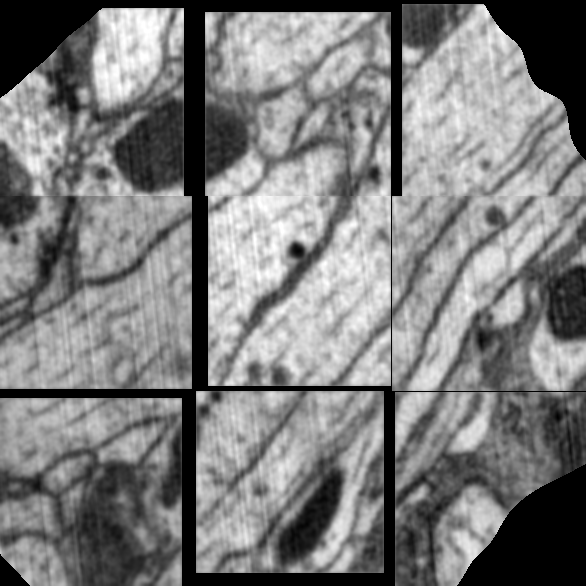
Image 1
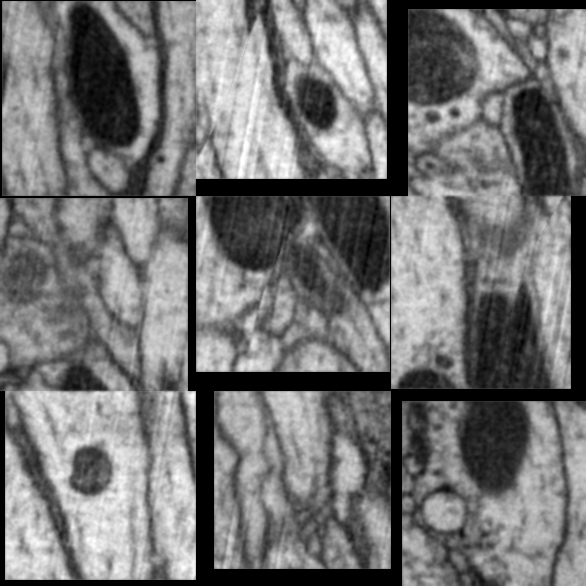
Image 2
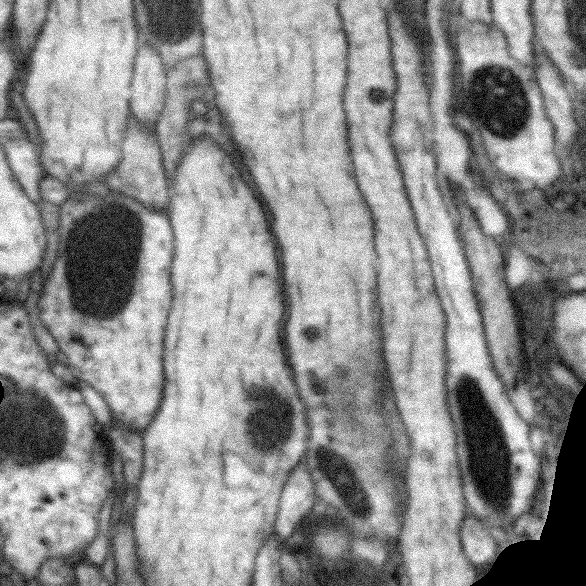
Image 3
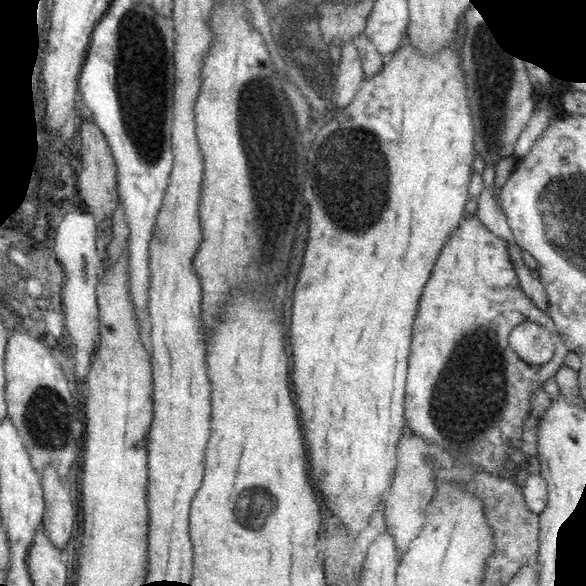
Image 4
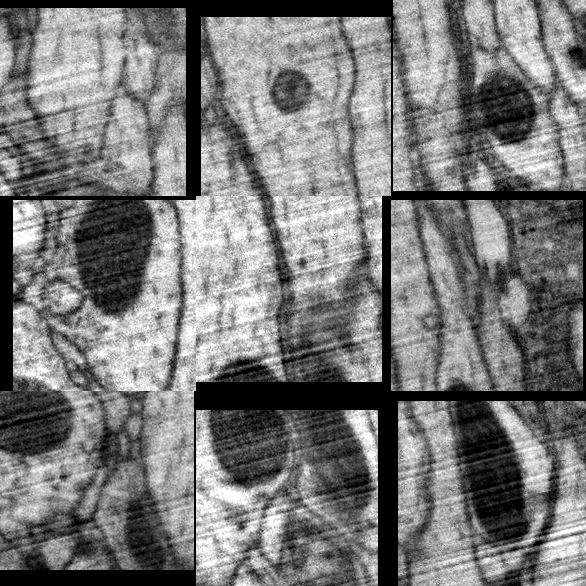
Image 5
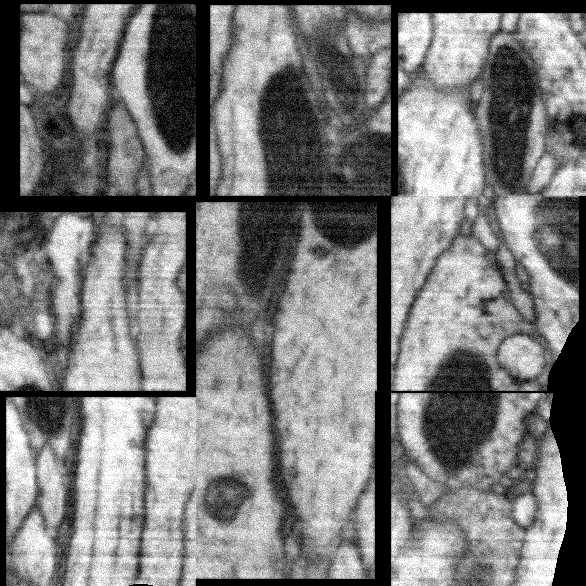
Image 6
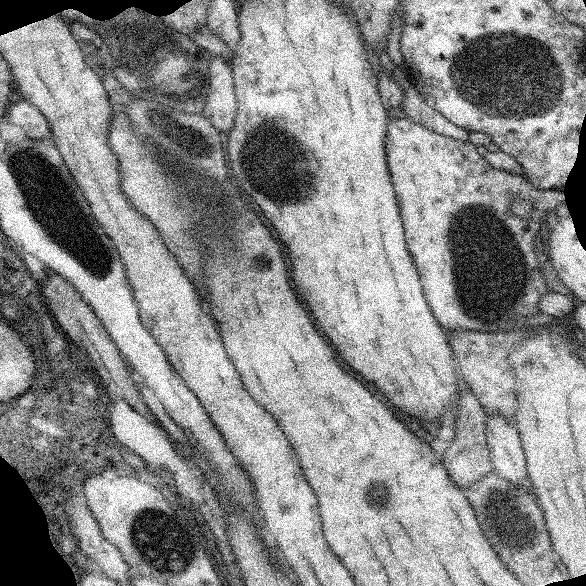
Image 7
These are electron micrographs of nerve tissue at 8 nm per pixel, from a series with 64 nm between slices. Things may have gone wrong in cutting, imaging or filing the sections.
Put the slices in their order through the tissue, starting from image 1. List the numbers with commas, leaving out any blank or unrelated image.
1, 3, 7, 5, 4, 6, 2

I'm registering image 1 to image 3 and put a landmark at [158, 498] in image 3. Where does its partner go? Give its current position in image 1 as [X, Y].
[48, 334]

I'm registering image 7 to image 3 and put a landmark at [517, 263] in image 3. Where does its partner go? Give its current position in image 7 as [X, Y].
[94, 399]

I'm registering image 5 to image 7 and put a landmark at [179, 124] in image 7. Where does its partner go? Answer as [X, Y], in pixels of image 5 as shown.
[328, 509]

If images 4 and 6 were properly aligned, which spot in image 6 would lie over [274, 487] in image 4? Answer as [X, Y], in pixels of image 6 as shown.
[247, 479]

